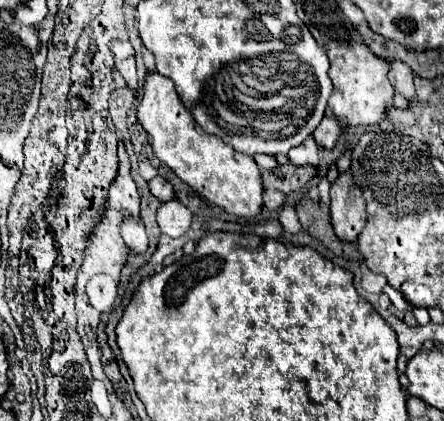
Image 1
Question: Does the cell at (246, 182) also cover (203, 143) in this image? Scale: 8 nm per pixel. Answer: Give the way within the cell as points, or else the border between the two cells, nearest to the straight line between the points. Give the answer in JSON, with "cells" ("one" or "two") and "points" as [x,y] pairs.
{"cells":"one","points":[[221,168]]}

